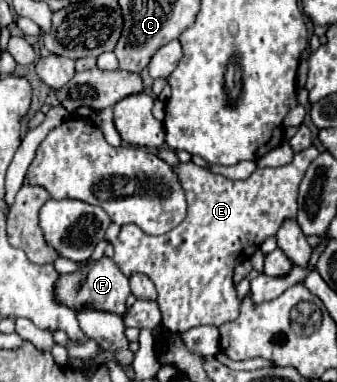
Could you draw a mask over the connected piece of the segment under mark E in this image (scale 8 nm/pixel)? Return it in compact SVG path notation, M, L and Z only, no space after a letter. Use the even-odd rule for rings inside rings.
M310 145L308 149L298 151L292 163L282 167L258 167L244 181L226 179L194 163L176 165L176 171L178 171L178 177L182 179L182 187L186 191L186 201L188 201L186 219L172 231L158 237L146 235L138 225L124 225L114 243L114 263L120 267L120 271L126 277L130 277L134 271L144 273L156 285L164 327L168 327L172 333L184 333L200 325L222 327L224 323L230 323L238 317L240 299L236 295L236 289L232 289L232 273L236 265L252 257L252 253L264 243L268 235L276 235L284 219L296 217L298 183L302 181L306 167L316 159L316 155L318 155L318 149Z

